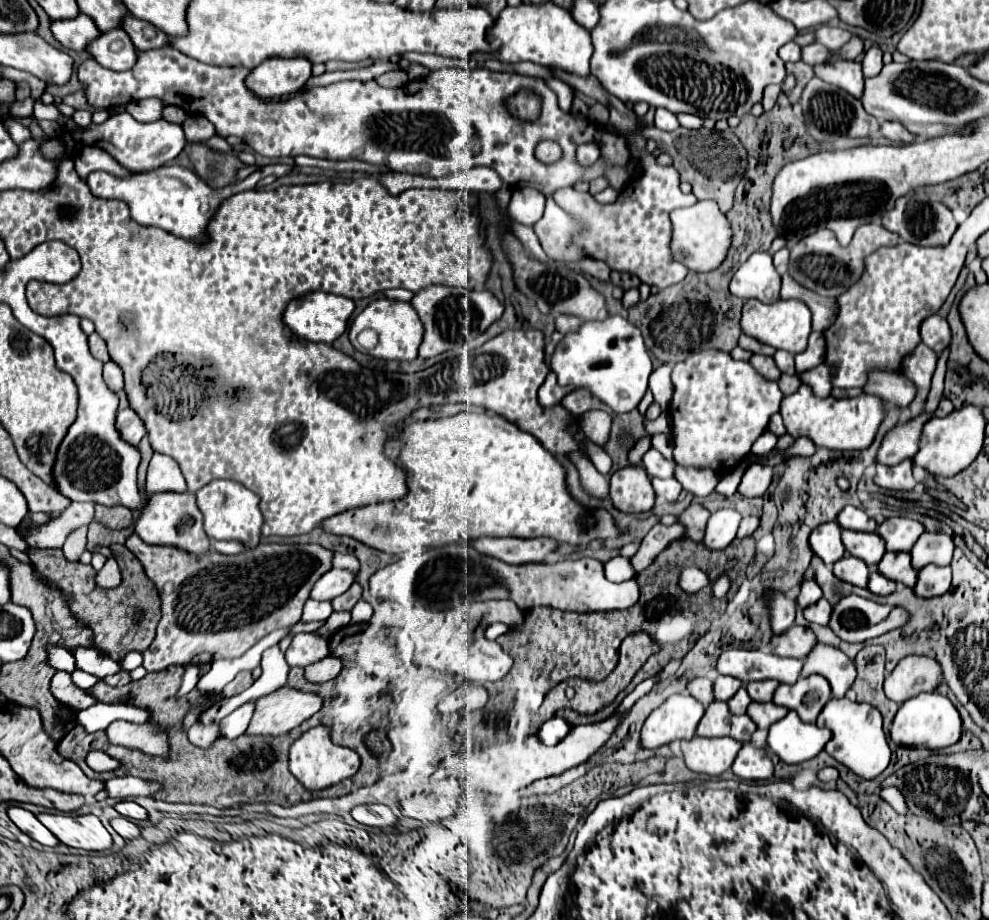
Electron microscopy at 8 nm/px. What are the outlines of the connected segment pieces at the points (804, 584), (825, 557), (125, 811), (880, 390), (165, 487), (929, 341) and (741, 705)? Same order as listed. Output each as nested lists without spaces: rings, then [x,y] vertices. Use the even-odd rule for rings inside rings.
[[[802,580],[800,582],[800,594],[796,596],[796,602],[800,608],[806,608],[822,598],[822,590],[814,580]]]
[[[826,522],[810,534],[810,550],[828,566],[844,556],[840,532],[842,528],[836,522]]]
[[[120,800],[114,804],[114,810],[130,820],[146,820],[148,818],[148,812],[134,800]]]
[[[870,372],[868,384],[864,386],[866,394],[874,394],[878,398],[884,398],[886,402],[898,406],[904,410],[916,396],[916,386],[906,380],[906,376],[900,374],[890,374],[890,372]]]
[[[154,454],[148,466],[148,480],[146,480],[146,492],[158,494],[158,492],[188,492],[186,480],[180,472],[180,466],[162,454]]]
[[[934,314],[922,322],[920,336],[922,336],[922,342],[940,356],[944,348],[950,344],[950,326],[946,324],[944,318]]]
[[[742,686],[742,688],[730,698],[728,708],[730,708],[732,714],[746,714],[746,708],[748,708],[750,702],[752,702],[752,700],[750,700],[750,696],[748,696],[748,692],[746,692],[746,686]]]

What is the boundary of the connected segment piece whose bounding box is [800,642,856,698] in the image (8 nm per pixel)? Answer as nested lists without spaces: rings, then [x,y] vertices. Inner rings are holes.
[[[818,642],[804,658],[804,666],[800,672],[800,676],[810,676],[810,674],[824,676],[832,686],[832,696],[842,698],[844,692],[854,682],[856,668],[854,662],[844,652],[840,652],[834,646]]]

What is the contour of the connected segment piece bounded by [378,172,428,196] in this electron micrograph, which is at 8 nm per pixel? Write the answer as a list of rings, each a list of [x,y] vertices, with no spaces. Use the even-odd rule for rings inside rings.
[[[400,172],[380,174],[378,180],[390,190],[392,196],[398,196],[398,194],[402,194],[408,188],[422,188],[428,182],[426,176],[410,176],[410,174],[400,174]]]

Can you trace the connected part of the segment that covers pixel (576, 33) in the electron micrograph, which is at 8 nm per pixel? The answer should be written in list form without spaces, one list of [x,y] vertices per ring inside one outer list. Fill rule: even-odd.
[[[554,2],[546,4],[520,4],[516,8],[506,6],[500,12],[494,28],[490,30],[490,38],[500,40],[500,50],[496,54],[476,54],[472,60],[488,60],[496,58],[502,62],[536,62],[542,66],[554,66],[578,76],[590,74],[590,56],[592,56],[592,42],[590,32],[582,28],[570,12],[558,8]]]

